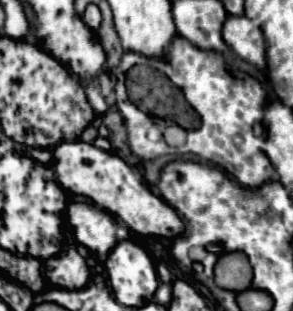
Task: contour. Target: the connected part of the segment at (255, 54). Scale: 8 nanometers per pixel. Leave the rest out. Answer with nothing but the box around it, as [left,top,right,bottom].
[222,16,266,66]

